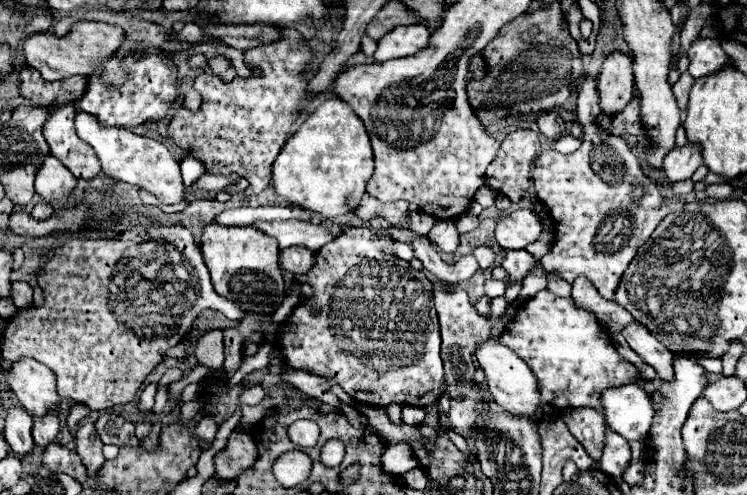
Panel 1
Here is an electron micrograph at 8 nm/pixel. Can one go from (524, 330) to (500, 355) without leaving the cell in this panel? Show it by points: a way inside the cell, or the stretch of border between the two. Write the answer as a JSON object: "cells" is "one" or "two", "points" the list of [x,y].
{"cells":"two","points":[[498,339],[501,344],[513,350],[533,370],[538,380],[541,395],[540,407],[542,409]]}

